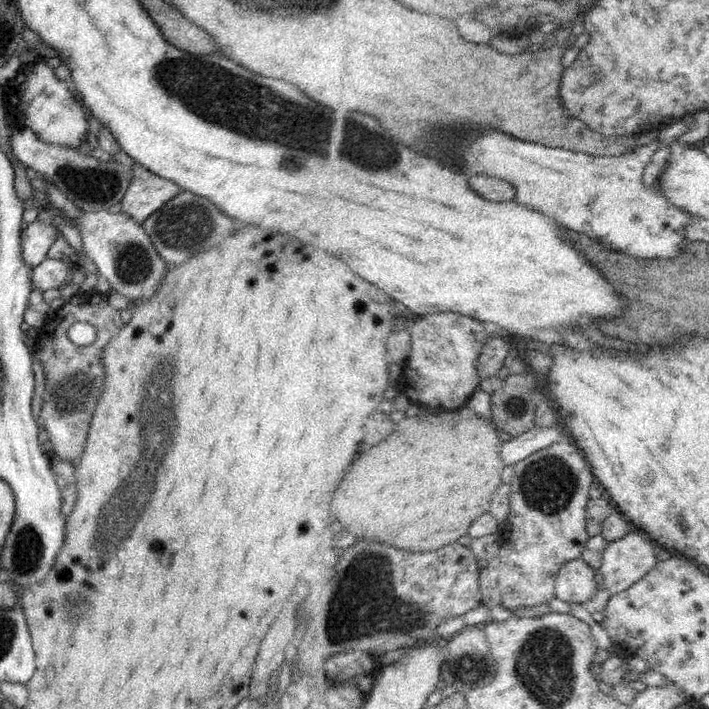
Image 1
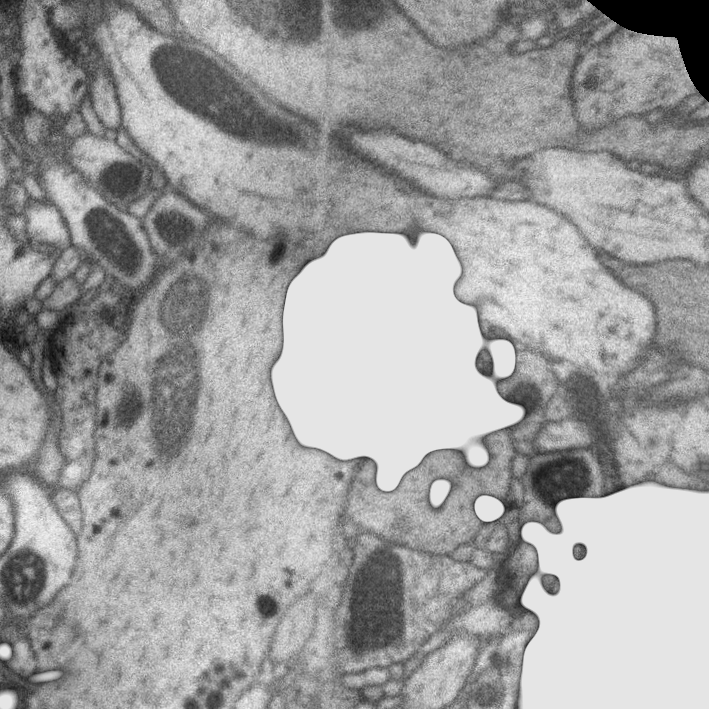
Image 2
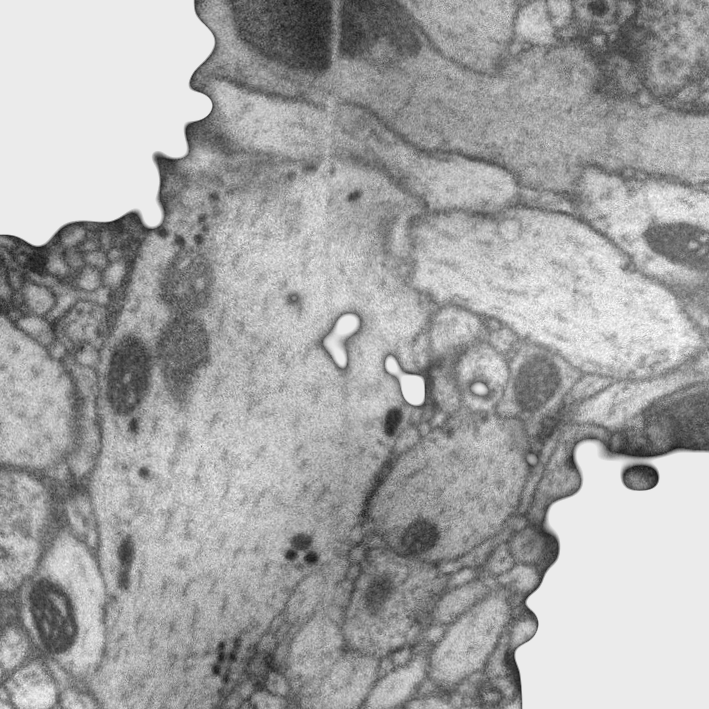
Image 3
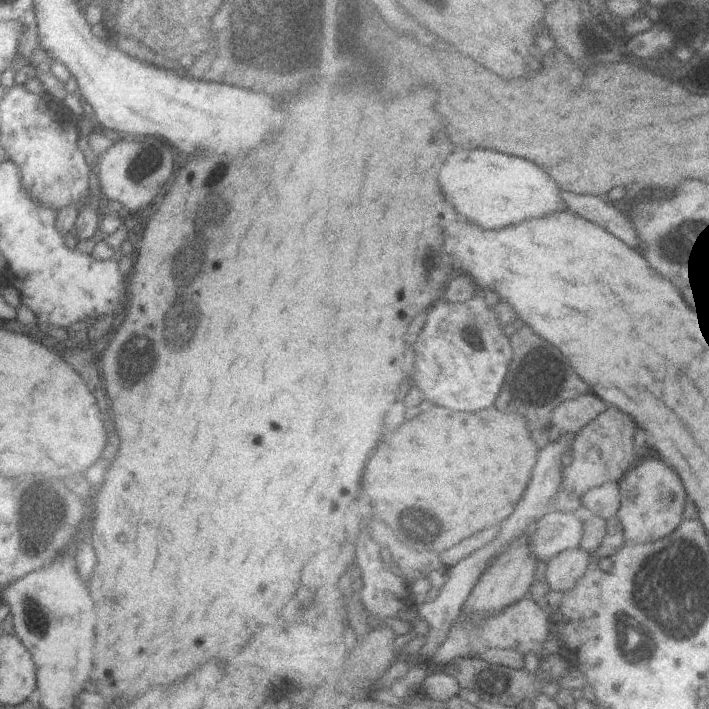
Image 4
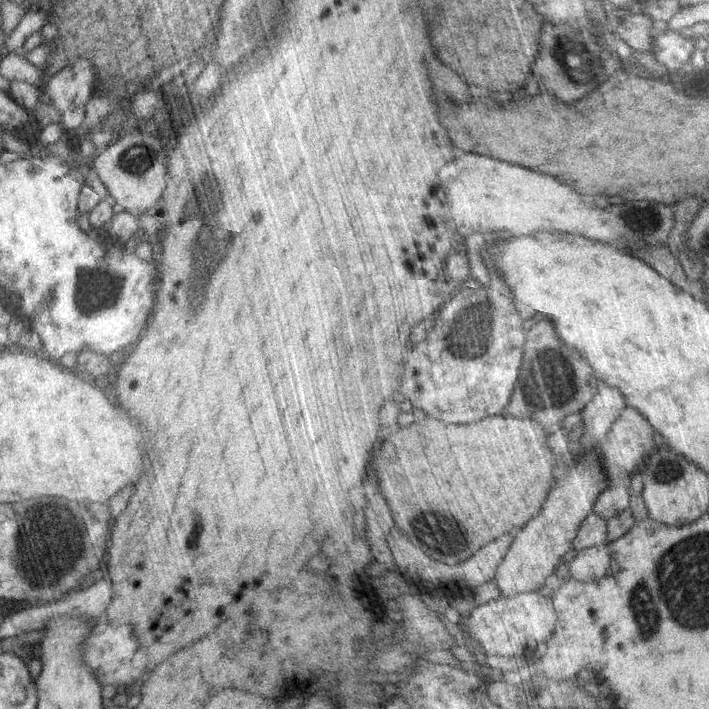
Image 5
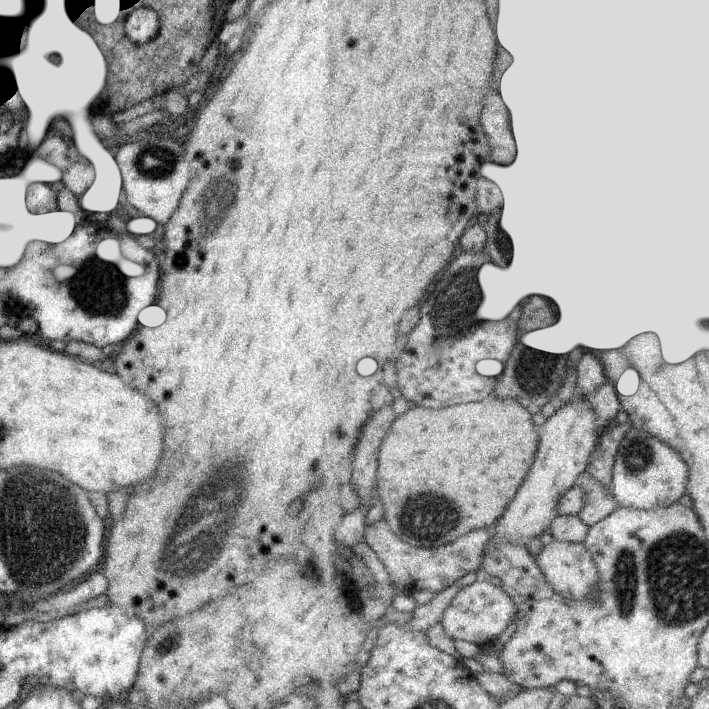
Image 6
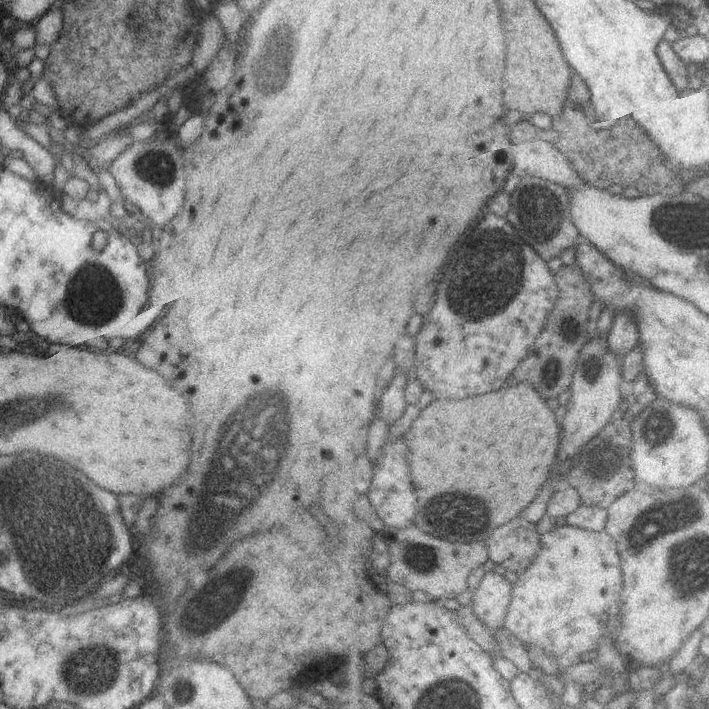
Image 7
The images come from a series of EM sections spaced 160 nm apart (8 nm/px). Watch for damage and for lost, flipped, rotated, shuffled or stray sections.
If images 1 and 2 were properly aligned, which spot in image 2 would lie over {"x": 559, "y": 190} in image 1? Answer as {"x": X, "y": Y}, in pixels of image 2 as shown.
{"x": 548, "y": 192}

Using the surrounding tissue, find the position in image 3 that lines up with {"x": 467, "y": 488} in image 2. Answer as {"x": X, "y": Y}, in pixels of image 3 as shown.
{"x": 477, "y": 501}

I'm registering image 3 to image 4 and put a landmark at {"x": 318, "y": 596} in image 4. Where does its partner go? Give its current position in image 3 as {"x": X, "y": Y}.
{"x": 315, "y": 596}

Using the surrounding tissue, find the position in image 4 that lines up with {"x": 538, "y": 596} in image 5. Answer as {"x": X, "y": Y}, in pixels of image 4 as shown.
{"x": 513, "y": 590}

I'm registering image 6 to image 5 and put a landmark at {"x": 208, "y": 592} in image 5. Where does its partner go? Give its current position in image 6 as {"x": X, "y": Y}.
{"x": 198, "y": 601}

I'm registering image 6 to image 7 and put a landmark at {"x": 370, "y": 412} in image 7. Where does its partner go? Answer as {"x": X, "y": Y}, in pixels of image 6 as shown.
{"x": 357, "y": 417}

